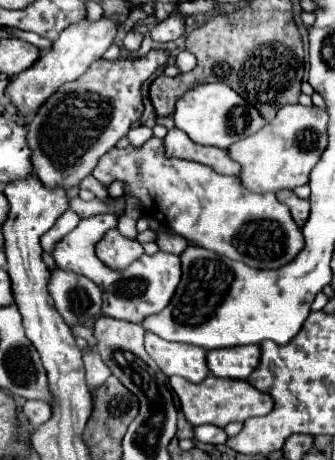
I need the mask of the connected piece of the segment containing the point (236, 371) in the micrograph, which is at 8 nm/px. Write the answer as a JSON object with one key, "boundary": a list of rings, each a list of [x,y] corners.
{"boundary":[[[255,344],[219,348],[207,352],[207,366],[213,376],[245,380],[259,366],[261,350]]]}

